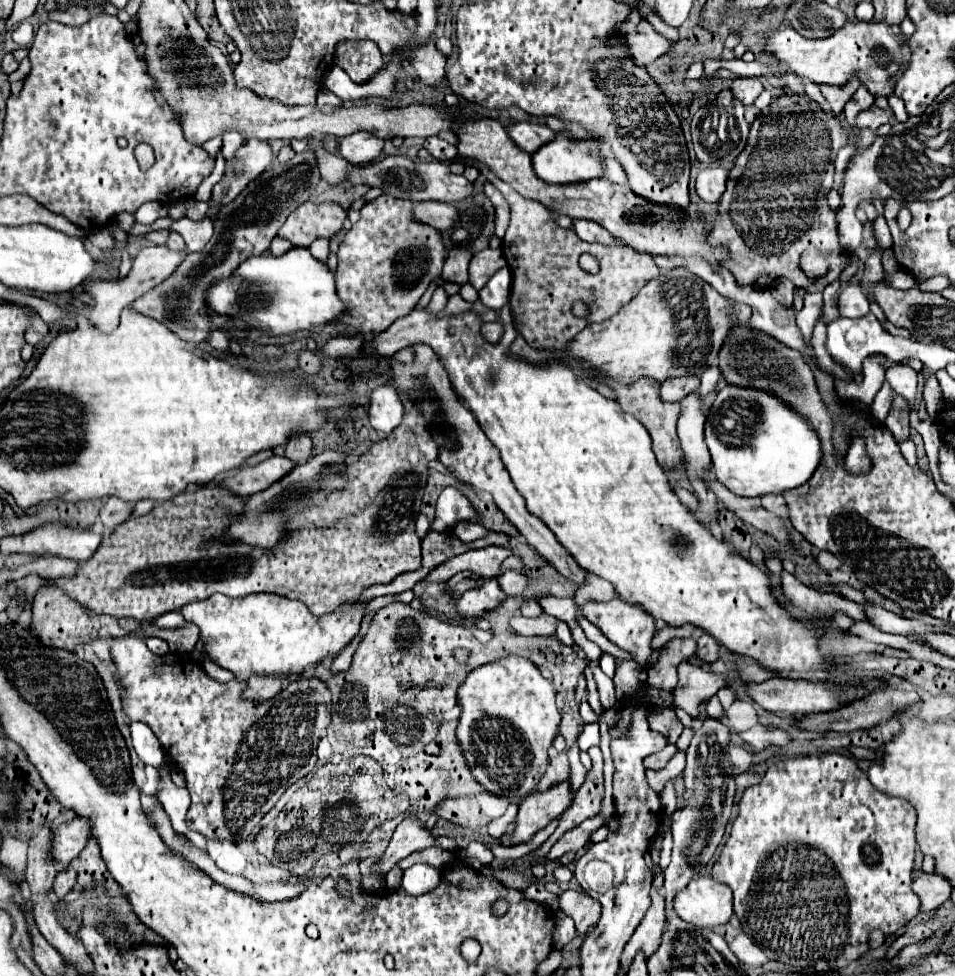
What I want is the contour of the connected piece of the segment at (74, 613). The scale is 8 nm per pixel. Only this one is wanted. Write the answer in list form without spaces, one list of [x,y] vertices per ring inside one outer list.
[[[42,579],[40,589],[36,591],[36,597],[32,601],[32,631],[34,635],[44,643],[60,649],[74,651],[76,643],[88,643],[98,637],[122,637],[124,631],[116,625],[116,621],[110,615],[98,615],[92,609],[86,609],[86,605],[78,605],[64,589],[54,585],[48,579]]]

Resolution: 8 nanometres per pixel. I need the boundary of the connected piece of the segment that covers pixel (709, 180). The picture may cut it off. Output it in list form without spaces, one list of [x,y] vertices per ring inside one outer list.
[[[706,167],[698,173],[696,179],[696,193],[702,201],[720,201],[726,189],[728,171],[724,167]]]

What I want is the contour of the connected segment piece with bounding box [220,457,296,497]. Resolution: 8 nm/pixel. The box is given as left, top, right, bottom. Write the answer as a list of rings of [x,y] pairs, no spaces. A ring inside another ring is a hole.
[[[270,457],[256,467],[240,467],[234,475],[226,477],[220,487],[240,495],[240,497],[250,497],[266,487],[270,487],[274,481],[284,477],[296,463],[284,457]]]

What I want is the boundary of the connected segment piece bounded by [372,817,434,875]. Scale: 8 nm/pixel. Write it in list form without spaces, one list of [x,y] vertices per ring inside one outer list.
[[[406,817],[394,831],[386,851],[372,865],[372,875],[386,875],[392,867],[396,867],[404,857],[414,851],[422,851],[426,847],[434,847],[432,833],[424,831],[424,823],[418,817]]]

